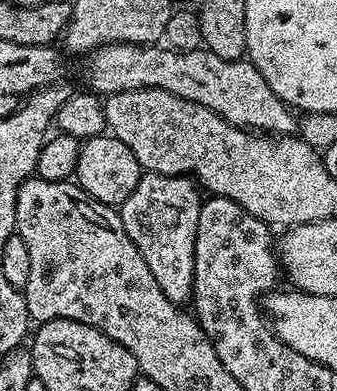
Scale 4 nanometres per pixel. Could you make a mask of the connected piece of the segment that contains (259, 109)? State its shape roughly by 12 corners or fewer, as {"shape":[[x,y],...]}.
{"shape":[[116,42],[89,51],[98,96],[159,88],[246,130],[289,136],[248,60]]}

